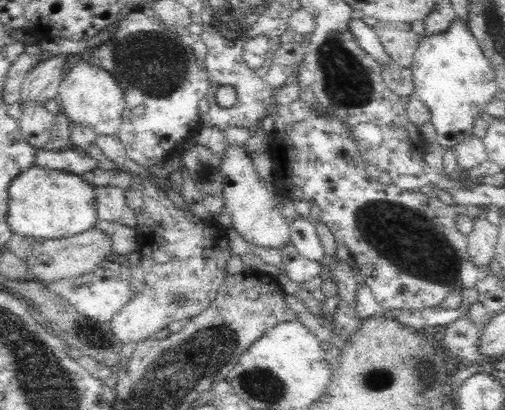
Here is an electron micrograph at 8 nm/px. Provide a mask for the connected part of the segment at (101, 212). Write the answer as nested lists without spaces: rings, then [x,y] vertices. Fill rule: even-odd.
[[[100,186],[95,188],[95,194],[98,219],[114,221],[135,228],[136,211],[127,205],[122,189],[114,186]]]

